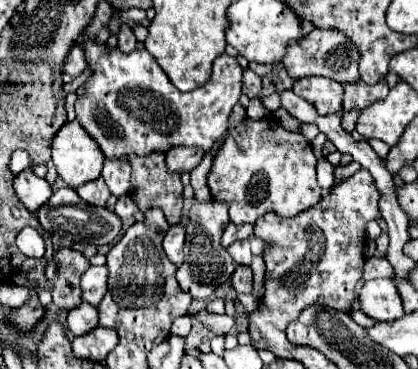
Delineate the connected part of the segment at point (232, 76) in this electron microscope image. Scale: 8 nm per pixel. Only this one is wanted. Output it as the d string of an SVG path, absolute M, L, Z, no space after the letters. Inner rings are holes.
M85 41L85 57L87 57L87 63L95 69L95 75L83 87L77 89L79 97L75 103L75 111L81 125L99 143L101 151L107 157L117 157L117 155L125 157L133 153L133 133L153 133L151 141L147 141L151 145L149 147L151 151L167 151L173 145L183 145L187 139L185 133L199 133L199 147L205 151L211 151L213 143L225 133L229 113L241 97L243 69L239 67L235 57L229 57L225 53L215 59L211 79L189 93L177 91L177 87L169 83L167 75L161 71L153 55L149 55L145 49L125 55L119 49L107 49L105 45L97 45L95 41Z

